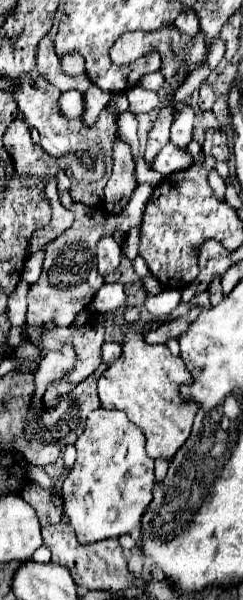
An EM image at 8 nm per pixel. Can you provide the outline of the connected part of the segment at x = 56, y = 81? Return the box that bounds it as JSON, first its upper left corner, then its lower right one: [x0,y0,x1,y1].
[36,37,72,91]

